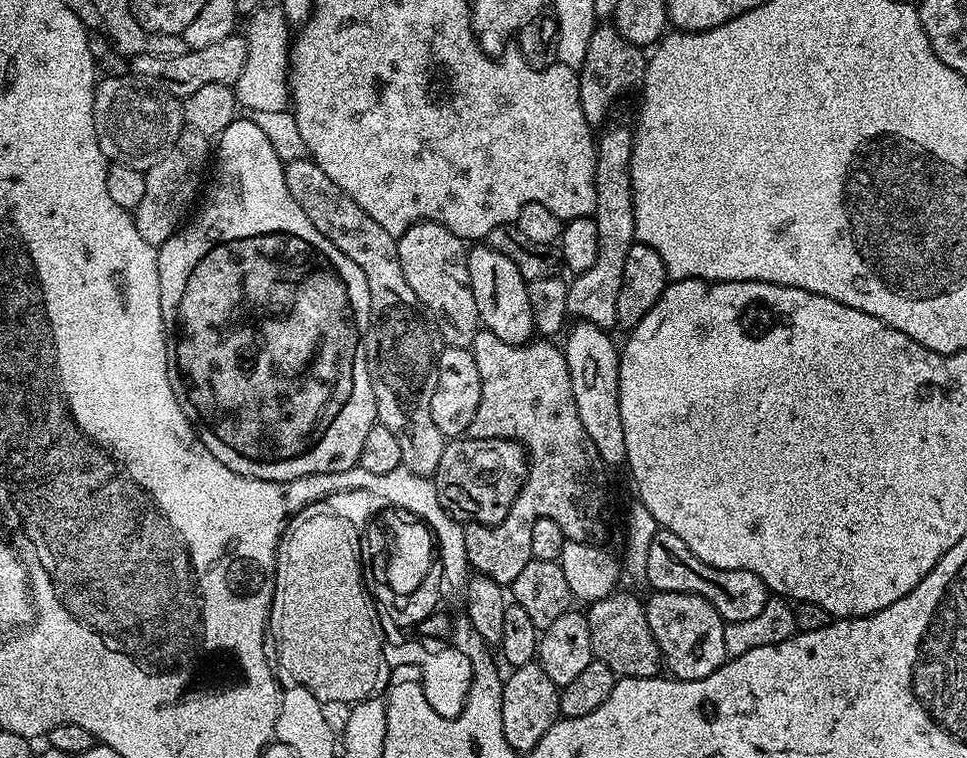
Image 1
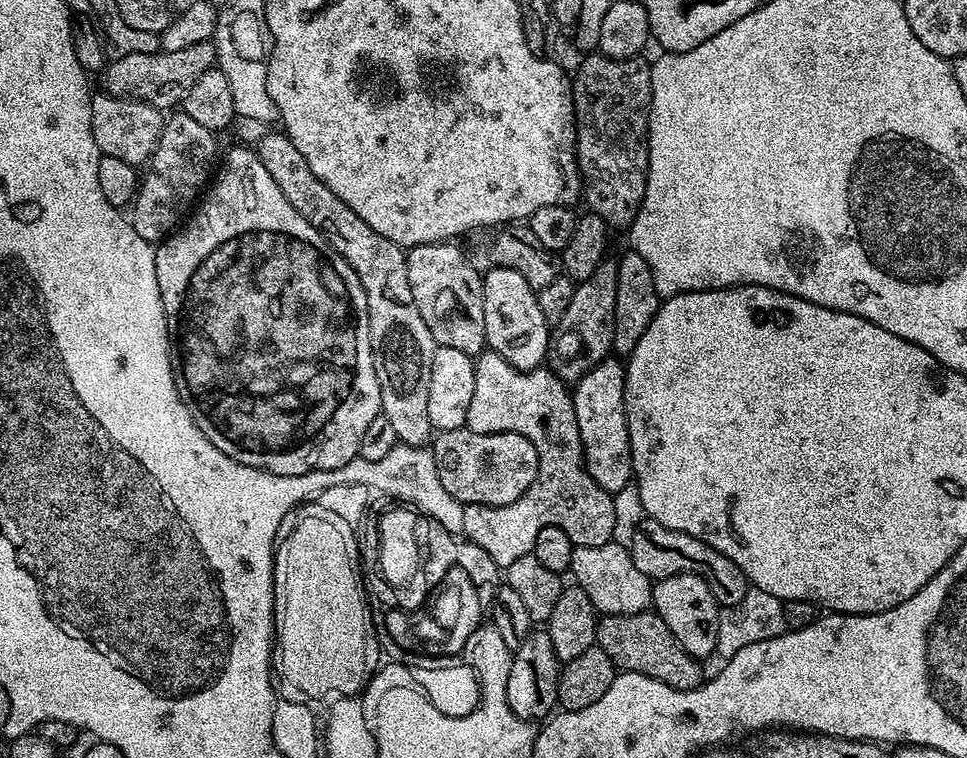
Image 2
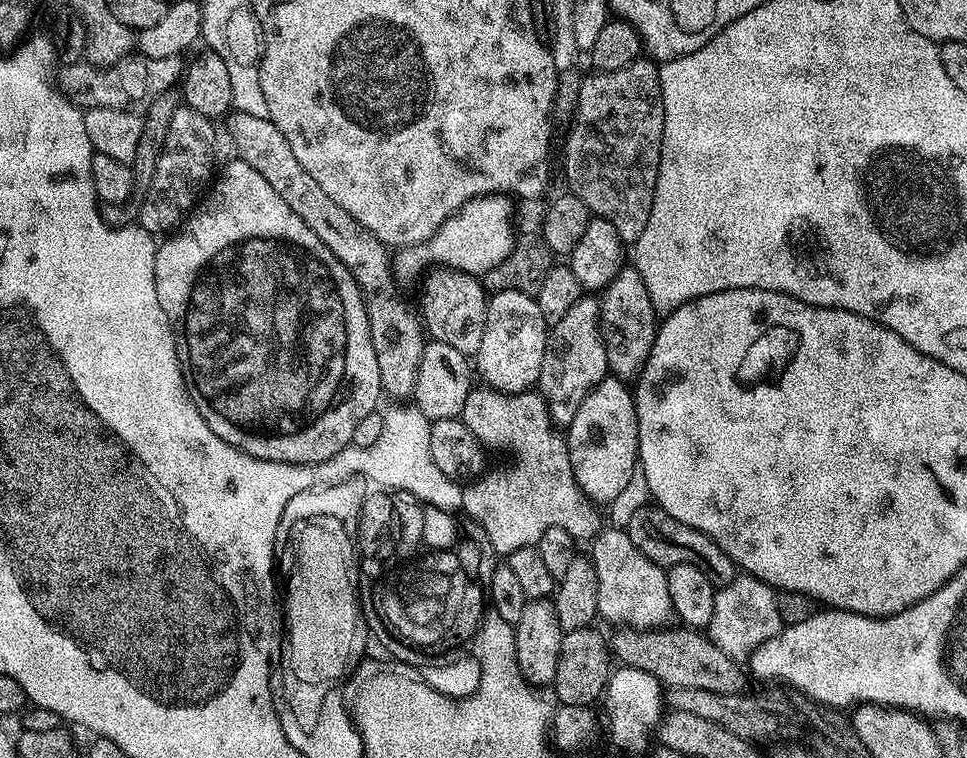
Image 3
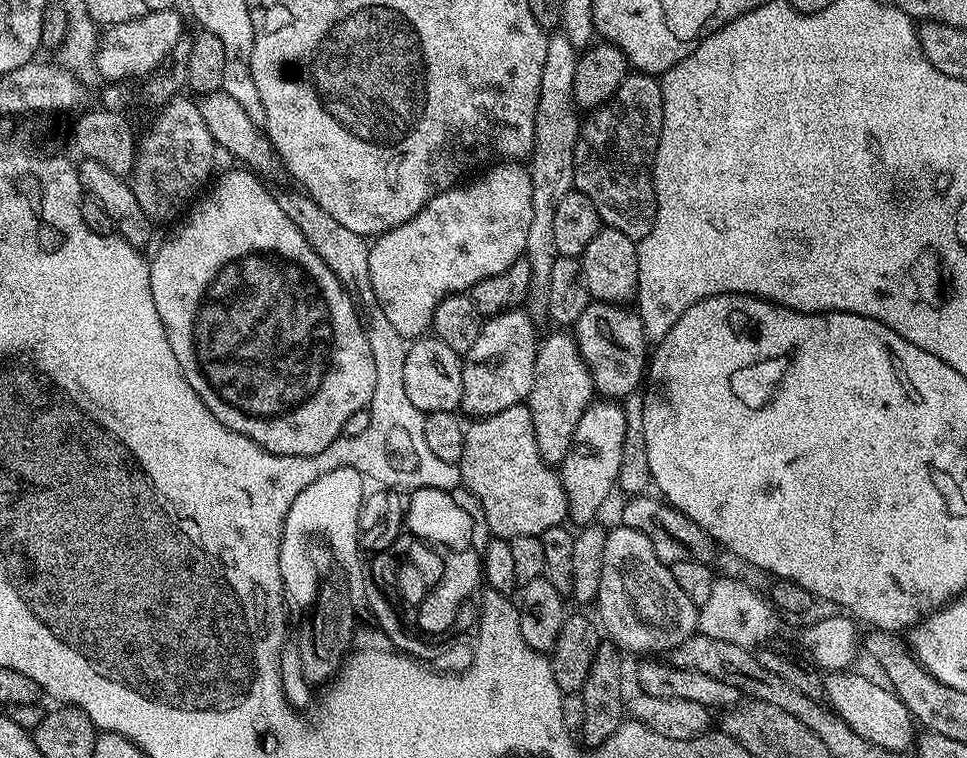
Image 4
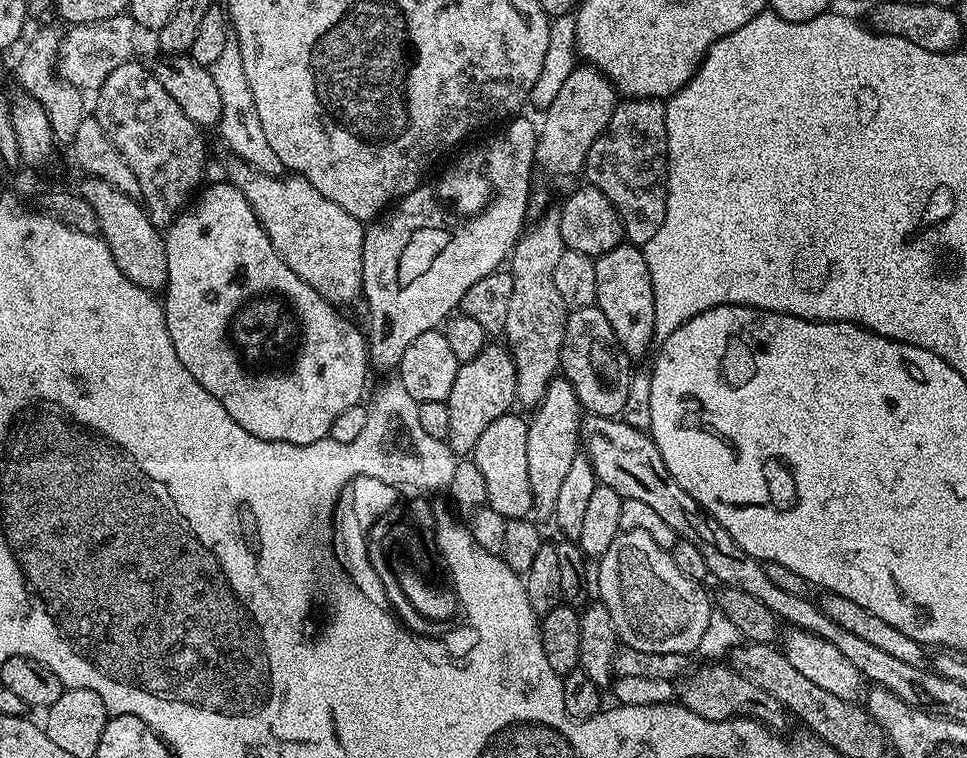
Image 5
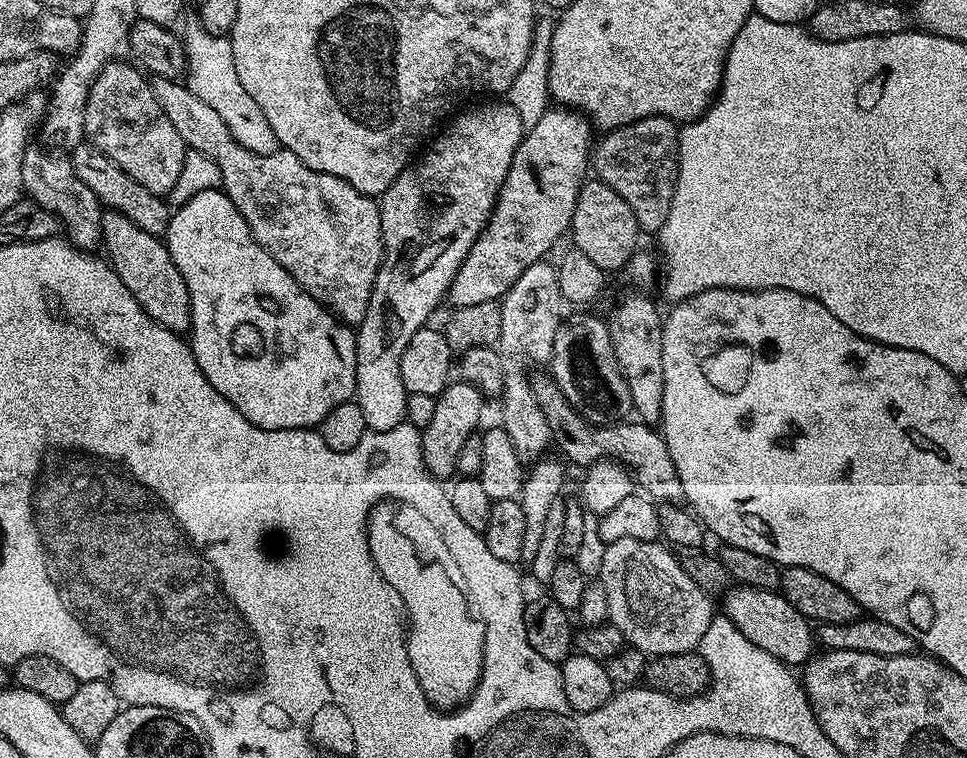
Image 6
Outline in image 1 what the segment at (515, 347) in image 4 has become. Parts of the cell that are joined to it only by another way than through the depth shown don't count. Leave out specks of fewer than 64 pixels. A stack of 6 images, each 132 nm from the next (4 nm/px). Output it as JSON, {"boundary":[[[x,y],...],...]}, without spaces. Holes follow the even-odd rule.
{"boundary":[[[472,246],[468,248],[468,273],[470,286],[474,290],[474,302],[478,302],[480,322],[487,332],[494,334],[494,338],[502,338],[502,342],[507,344],[529,343],[536,327],[534,314],[530,314],[528,281],[518,266],[514,266],[510,258],[498,254],[498,250],[487,246]]]}

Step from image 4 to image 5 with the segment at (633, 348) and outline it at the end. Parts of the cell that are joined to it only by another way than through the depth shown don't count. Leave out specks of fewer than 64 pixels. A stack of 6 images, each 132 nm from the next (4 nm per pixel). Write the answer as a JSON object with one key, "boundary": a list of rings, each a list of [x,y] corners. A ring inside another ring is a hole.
{"boundary":[[[598,307],[574,308],[568,313],[560,351],[560,372],[574,386],[581,405],[593,416],[619,417],[634,371],[633,361],[622,350],[606,314]]]}

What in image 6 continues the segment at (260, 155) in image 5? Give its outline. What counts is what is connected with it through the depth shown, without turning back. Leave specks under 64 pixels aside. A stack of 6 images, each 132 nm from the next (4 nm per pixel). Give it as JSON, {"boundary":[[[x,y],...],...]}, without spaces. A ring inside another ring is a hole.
{"boundary":[[[192,22],[182,31],[184,45],[184,63],[186,65],[186,83],[188,89],[202,102],[208,103],[226,122],[230,134],[244,148],[265,156],[280,148],[274,130],[270,130],[270,122],[266,122],[266,114],[258,110],[258,102],[246,94],[242,82],[238,82],[238,70],[234,70],[234,54],[232,42],[227,35],[210,34],[198,22]]]}

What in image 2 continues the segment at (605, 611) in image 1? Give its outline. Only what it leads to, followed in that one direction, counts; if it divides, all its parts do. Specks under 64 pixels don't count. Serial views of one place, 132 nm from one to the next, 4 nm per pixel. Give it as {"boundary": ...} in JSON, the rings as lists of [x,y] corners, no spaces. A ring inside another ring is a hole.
{"boundary":[[[655,610],[638,614],[601,615],[596,622],[596,644],[606,650],[620,672],[646,674],[646,678],[666,682],[666,686],[674,690],[694,690],[706,679],[706,673],[700,669],[701,661],[682,650],[674,634],[670,634],[666,622],[662,622]]]}

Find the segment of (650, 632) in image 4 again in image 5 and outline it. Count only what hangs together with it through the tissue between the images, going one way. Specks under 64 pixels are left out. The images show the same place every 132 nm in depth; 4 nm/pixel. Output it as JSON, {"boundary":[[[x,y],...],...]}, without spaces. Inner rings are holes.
{"boundary":[[[630,530],[617,534],[614,542],[599,557],[600,573],[595,573],[594,584],[600,587],[599,603],[610,610],[610,618],[614,618],[614,630],[621,645],[629,644],[634,650],[646,650],[650,654],[692,654],[704,642],[706,622],[710,622],[714,611],[713,601],[703,592],[701,585],[695,580],[686,578],[678,566],[674,566],[671,551],[660,548],[650,534],[642,534],[642,530]]]}

